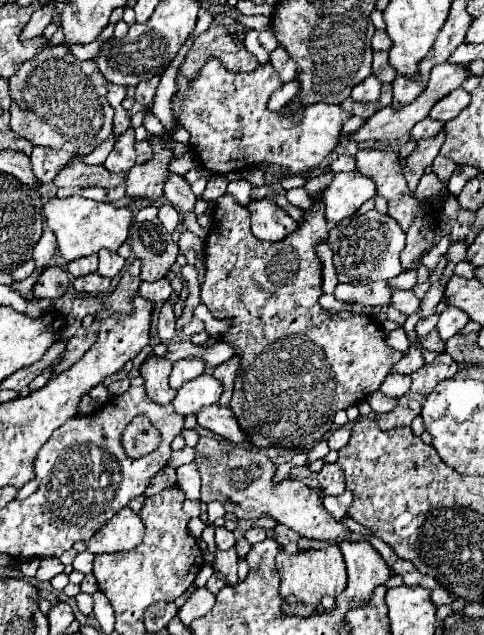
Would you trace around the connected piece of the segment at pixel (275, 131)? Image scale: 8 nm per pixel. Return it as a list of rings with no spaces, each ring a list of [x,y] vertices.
[[[211,59],[201,67],[201,71],[197,71],[195,79],[189,79],[177,71],[177,91],[171,97],[171,109],[177,123],[181,123],[191,133],[189,143],[203,169],[209,173],[227,175],[241,173],[243,169],[263,169],[271,173],[271,167],[283,167],[287,171],[281,175],[301,175],[315,169],[329,155],[329,151],[339,143],[343,123],[351,115],[345,113],[339,105],[325,103],[303,105],[301,113],[295,111],[295,103],[285,103],[279,113],[269,111],[269,97],[281,87],[283,83],[277,79],[277,71],[273,71],[271,63],[257,65],[257,69],[251,73],[233,73],[217,59]]]

